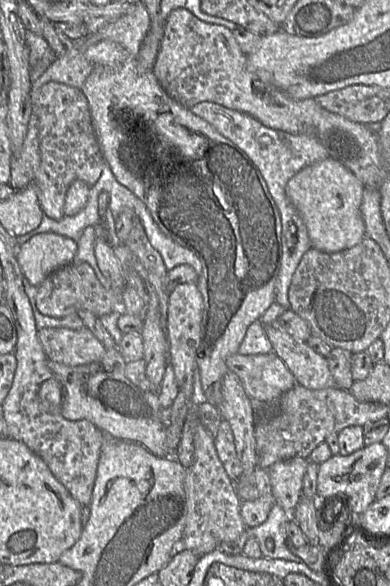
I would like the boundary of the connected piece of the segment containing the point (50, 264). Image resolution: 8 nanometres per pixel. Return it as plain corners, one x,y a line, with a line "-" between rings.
40,233
17,249
17,261
25,279
37,287
50,274
71,263
76,251
77,242
71,238

